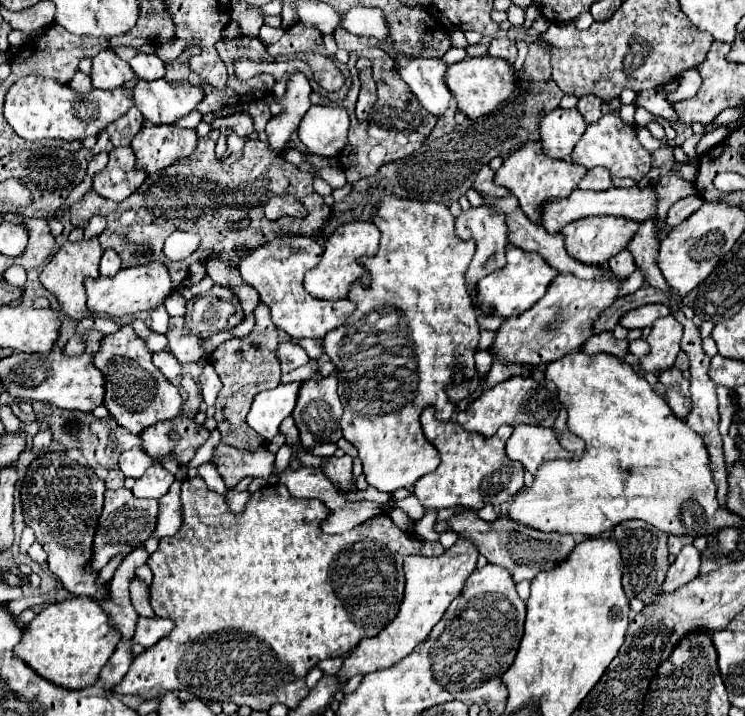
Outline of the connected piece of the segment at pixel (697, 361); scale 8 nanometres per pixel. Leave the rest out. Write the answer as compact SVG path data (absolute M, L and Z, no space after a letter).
M671 303L671 313L677 317L677 321L683 325L685 333L683 333L683 339L681 339L681 349L687 353L689 361L691 361L691 399L693 399L693 409L691 413L687 415L685 423L697 433L701 435L707 451L709 451L709 459L711 459L711 471L713 471L713 481L715 481L715 487L717 487L717 499L721 505L725 505L727 501L727 493L729 493L729 485L727 485L727 471L725 471L725 461L723 461L723 443L721 443L721 435L719 435L719 429L717 429L717 423L719 423L719 411L717 411L717 393L715 393L715 383L709 379L709 355L703 351L703 345L701 345L701 335L699 335L699 329L693 325L693 321L689 321L683 313L677 315L677 305Z

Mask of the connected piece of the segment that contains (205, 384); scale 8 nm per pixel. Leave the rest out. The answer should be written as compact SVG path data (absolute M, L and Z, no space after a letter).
M207 365L199 377L199 385L201 385L201 393L203 393L203 401L207 405L213 405L217 399L217 393L221 391L221 379L215 373L213 365Z

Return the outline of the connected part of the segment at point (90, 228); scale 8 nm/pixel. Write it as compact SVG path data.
M95 215L89 219L89 225L85 227L85 237L93 237L93 235L99 235L103 229L107 227L107 219L101 217L101 215Z

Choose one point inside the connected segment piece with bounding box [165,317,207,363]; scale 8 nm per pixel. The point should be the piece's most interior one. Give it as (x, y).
(185, 347)

